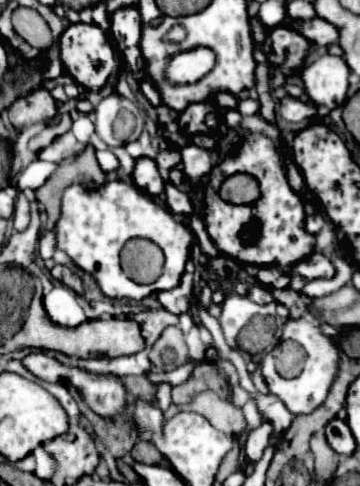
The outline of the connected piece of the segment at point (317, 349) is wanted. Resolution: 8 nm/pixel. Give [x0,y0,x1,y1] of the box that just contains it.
[261,318,339,416]

